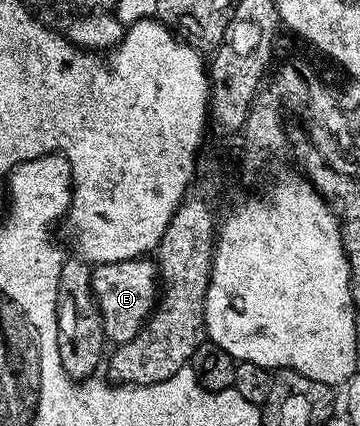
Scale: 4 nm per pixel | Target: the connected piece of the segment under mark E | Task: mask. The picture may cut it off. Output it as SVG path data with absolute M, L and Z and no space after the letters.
M141 256L131 258L125 262L102 262L92 270L92 292L96 298L96 303L100 307L101 316L104 320L104 336L112 337L107 341L113 343L115 338L126 338L131 340L148 321L152 311L158 305L158 275L156 272L156 263L151 257Z

